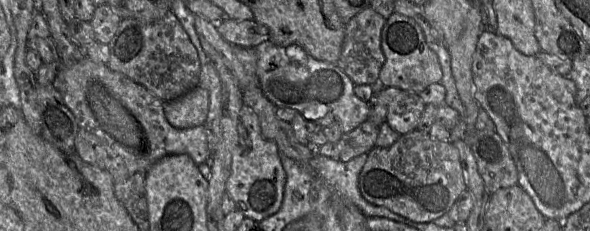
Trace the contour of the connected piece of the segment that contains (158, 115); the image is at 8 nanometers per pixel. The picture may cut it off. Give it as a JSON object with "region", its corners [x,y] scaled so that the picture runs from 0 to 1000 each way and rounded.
{"region":[[[144,242],[117,281],[102,268],[88,364],[124,489],[134,554],[158,576],[176,628],[180,649],[176,723],[190,758],[195,792],[210,784],[232,745],[247,749],[258,714],[285,671],[317,667],[334,714],[354,706],[353,563],[346,541],[317,558],[293,550],[280,506],[278,442],[273,429],[210,320],[190,307],[181,277],[159,268]]]}

